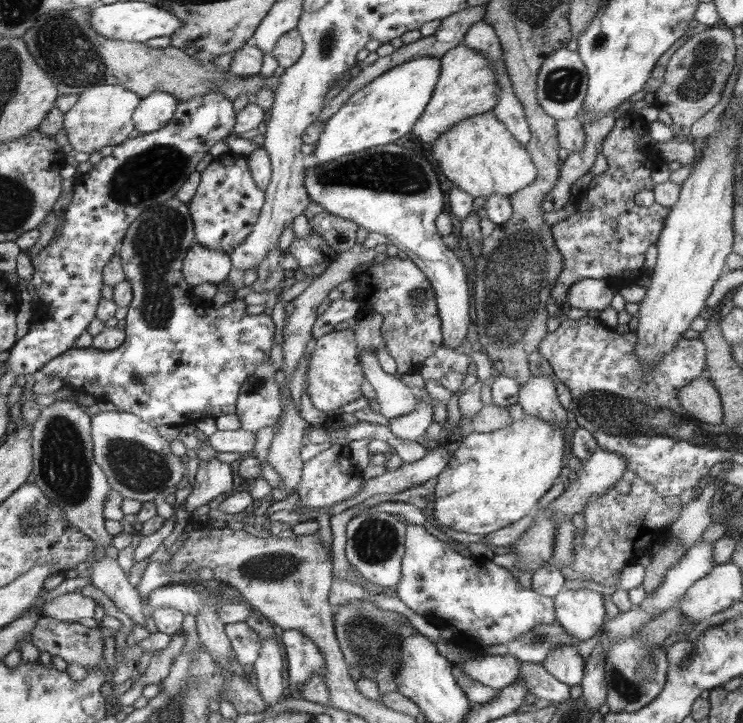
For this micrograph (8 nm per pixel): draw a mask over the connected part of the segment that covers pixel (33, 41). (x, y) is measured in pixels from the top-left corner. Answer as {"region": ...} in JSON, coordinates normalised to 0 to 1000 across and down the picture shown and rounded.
{"region":[[[113,8],[89,15],[67,15],[51,25],[51,39],[40,39],[30,51],[39,66],[39,72],[50,80],[51,91],[55,91],[62,101],[75,113],[81,131],[108,131],[118,120],[151,116],[168,120],[180,130],[188,133],[188,137],[197,136],[207,127],[223,127],[238,136],[241,141],[250,141],[271,131],[277,131],[283,126],[296,126],[303,129],[310,140],[318,138],[323,131],[331,129],[336,142],[345,142],[345,131],[353,120],[361,120],[366,129],[370,129],[374,118],[378,116],[376,108],[350,108],[350,104],[342,105],[318,105],[312,100],[296,100],[285,84],[266,84],[256,77],[249,69],[242,66],[218,66],[207,68],[195,59],[180,59],[164,55],[145,55],[145,53],[129,46],[124,33],[120,32],[124,25],[124,8]]]}

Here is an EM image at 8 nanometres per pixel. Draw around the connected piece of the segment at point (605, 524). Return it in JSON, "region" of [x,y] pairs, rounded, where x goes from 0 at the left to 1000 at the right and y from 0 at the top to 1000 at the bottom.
{"region":[[[855,660],[849,665],[849,676],[845,683],[833,683],[829,676],[821,675],[805,693],[791,696],[786,705],[787,736],[781,740],[773,736],[773,768],[770,779],[759,781],[756,794],[764,802],[799,804],[816,813],[830,812],[834,815],[834,794],[845,784],[855,784],[857,772],[872,768],[882,751],[891,750],[900,743],[900,732],[913,719],[918,707],[918,697],[926,696],[934,689],[934,676],[918,680],[913,686],[891,686],[873,665]]]}

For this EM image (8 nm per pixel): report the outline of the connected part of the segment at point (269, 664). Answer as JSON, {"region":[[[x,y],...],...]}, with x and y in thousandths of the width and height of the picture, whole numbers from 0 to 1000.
{"region":[[[374,882],[351,887],[351,906],[341,921],[341,939],[345,943],[345,950],[362,976],[371,975],[386,963],[386,941],[380,928],[384,914],[380,906],[380,899],[374,893]]]}

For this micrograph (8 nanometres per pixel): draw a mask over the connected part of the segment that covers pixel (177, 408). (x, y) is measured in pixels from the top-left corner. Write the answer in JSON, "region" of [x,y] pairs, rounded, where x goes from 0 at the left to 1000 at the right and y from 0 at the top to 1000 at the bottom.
{"region":[[[238,272],[213,285],[202,285],[190,295],[174,313],[160,340],[168,387],[179,401],[179,414],[168,441],[167,476],[149,485],[97,480],[86,491],[62,502],[47,517],[47,524],[71,517],[87,528],[89,534],[110,537],[116,545],[128,548],[132,556],[151,556],[156,568],[180,571],[207,591],[226,586],[250,592],[277,577],[291,580],[315,571],[330,526],[341,517],[343,509],[363,497],[371,451],[365,437],[355,433],[335,437],[332,420],[326,414],[315,412],[292,432],[283,432],[279,422],[264,422],[256,411],[260,397],[244,376],[249,353],[260,335],[262,321],[254,286]]]}

